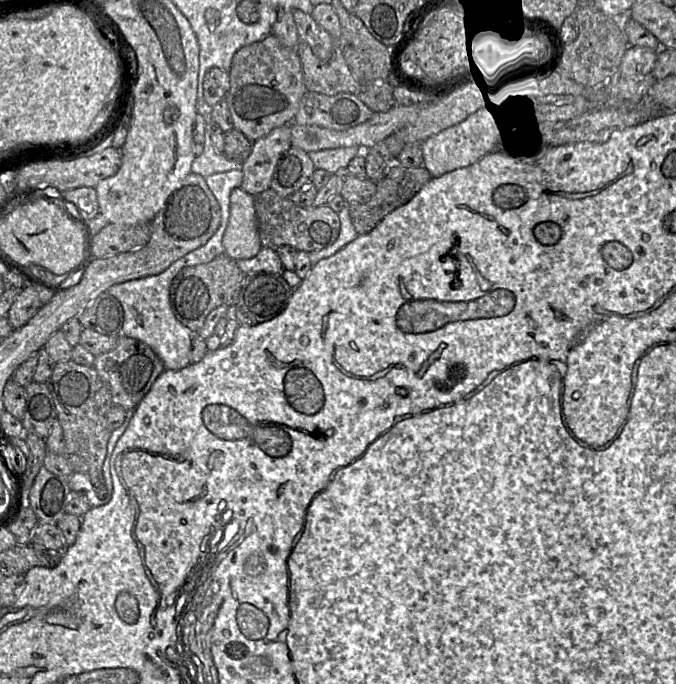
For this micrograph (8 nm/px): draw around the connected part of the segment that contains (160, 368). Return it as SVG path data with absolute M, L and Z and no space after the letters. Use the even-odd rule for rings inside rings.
M119 336L116 347L104 354L95 356L93 367L102 383L108 385L113 405L126 410L134 410L149 392L157 377L165 370L162 360L146 343L130 337Z

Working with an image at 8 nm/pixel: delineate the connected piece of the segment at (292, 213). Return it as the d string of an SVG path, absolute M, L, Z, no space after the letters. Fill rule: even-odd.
M269 188L254 196L254 206L262 247L275 250L280 246L289 245L297 251L313 252L332 245L339 236L339 215L327 204L299 207L289 198L281 197Z

